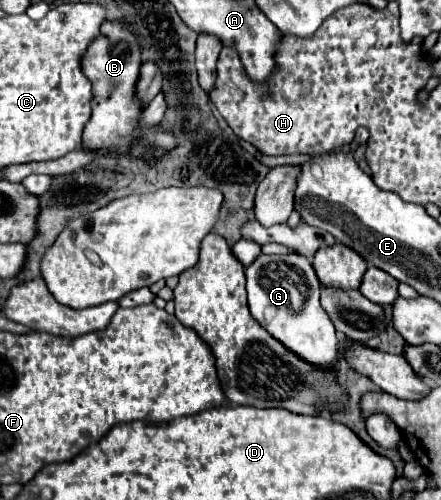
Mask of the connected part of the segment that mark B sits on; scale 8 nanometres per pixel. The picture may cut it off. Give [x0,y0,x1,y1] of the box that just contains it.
[83,22,175,152]

